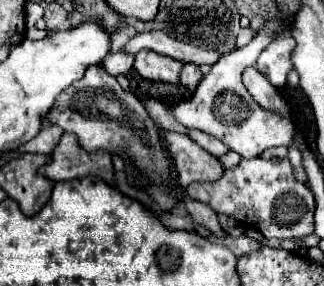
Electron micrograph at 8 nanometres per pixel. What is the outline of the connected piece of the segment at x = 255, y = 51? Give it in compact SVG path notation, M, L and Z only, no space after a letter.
M260 33L246 47L222 55L220 61L216 65L212 65L212 71L200 81L194 97L190 101L170 105L168 111L186 129L198 129L198 131L204 131L204 133L220 139L224 145L228 145L232 151L240 153L244 159L254 159L254 157L260 157L264 149L286 145L290 149L288 159L296 167L296 177L304 181L306 173L302 169L302 155L292 141L294 123L292 123L290 115L270 113L270 109L264 109L262 105L256 105L252 95L242 85L242 71L250 63L256 63L256 57L262 53L262 49L270 41L272 39L268 35Z

